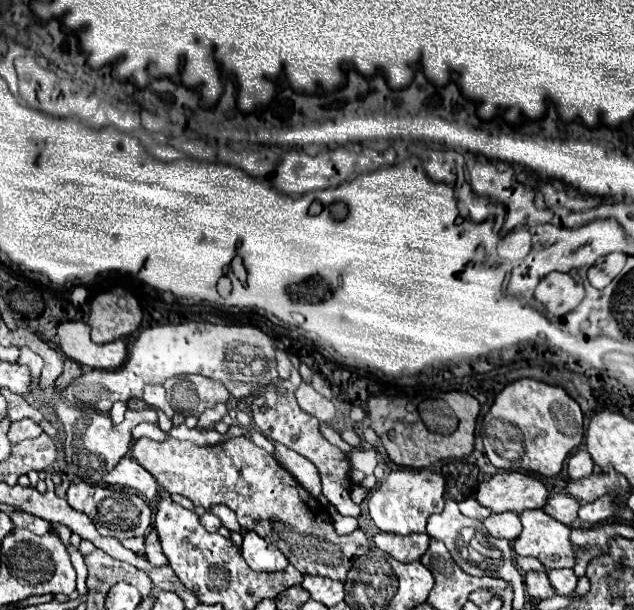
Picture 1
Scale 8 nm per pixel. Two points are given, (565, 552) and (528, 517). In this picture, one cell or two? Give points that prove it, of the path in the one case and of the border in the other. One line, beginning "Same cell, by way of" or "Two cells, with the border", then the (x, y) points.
Same cell, by way of (539, 529)

